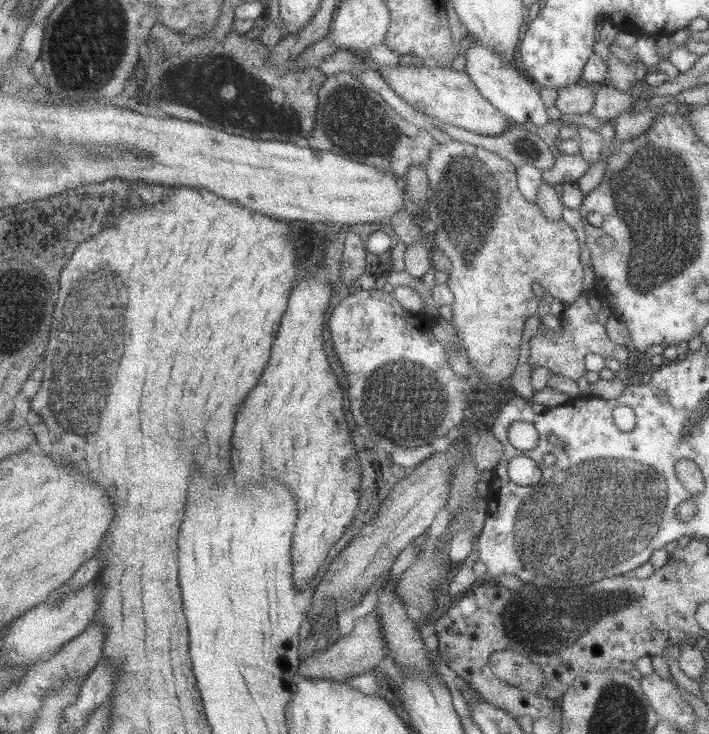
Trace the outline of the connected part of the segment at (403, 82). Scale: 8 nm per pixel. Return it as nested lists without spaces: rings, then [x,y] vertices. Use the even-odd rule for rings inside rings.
[[[398,65],[395,68],[383,66],[379,68],[378,73],[383,82],[397,96],[407,101],[409,106],[445,124],[452,124],[482,136],[497,136],[511,125],[504,114],[476,91],[465,72],[430,65]]]

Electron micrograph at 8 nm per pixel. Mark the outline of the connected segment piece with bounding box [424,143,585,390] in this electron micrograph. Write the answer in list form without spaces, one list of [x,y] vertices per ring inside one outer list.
[[[446,143],[443,145],[437,145],[431,150],[430,155],[427,158],[426,165],[424,166],[426,177],[428,178],[429,197],[425,204],[425,218],[428,218],[435,224],[435,230],[433,230],[433,238],[436,244],[436,248],[449,259],[450,262],[447,274],[447,288],[453,294],[453,301],[450,304],[451,308],[451,324],[453,332],[458,338],[458,346],[460,346],[460,352],[466,354],[470,366],[474,370],[478,370],[480,374],[480,386],[486,390],[493,390],[499,386],[501,380],[509,378],[515,365],[517,364],[517,354],[519,354],[519,344],[521,342],[521,331],[523,330],[523,324],[525,320],[532,316],[536,312],[538,299],[533,295],[531,285],[535,283],[542,284],[545,291],[549,293],[553,298],[557,298],[564,305],[571,304],[580,294],[585,291],[583,287],[582,278],[585,276],[585,272],[579,263],[579,245],[577,239],[575,239],[575,232],[562,218],[559,220],[547,220],[541,212],[541,209],[533,202],[527,202],[523,195],[519,192],[516,185],[516,172],[514,164],[511,164],[503,157],[497,156],[497,154],[488,152],[480,147],[473,147],[472,145],[458,144],[458,143]]]

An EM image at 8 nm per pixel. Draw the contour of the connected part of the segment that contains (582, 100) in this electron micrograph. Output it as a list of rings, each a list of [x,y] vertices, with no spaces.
[[[577,82],[572,86],[559,88],[557,90],[557,98],[554,102],[555,108],[559,110],[561,115],[590,112],[596,97],[596,93],[591,91],[591,86],[594,86],[593,89],[595,89],[603,86],[603,83],[587,85]]]

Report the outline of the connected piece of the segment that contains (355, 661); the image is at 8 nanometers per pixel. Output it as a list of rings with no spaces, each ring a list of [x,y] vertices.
[[[371,610],[364,618],[357,619],[355,628],[347,635],[336,636],[330,641],[329,647],[321,653],[313,653],[311,657],[306,657],[300,665],[299,673],[312,679],[332,679],[341,681],[353,677],[353,674],[372,670],[379,660],[387,656],[384,650],[384,640],[381,634],[381,625],[377,610]]]

